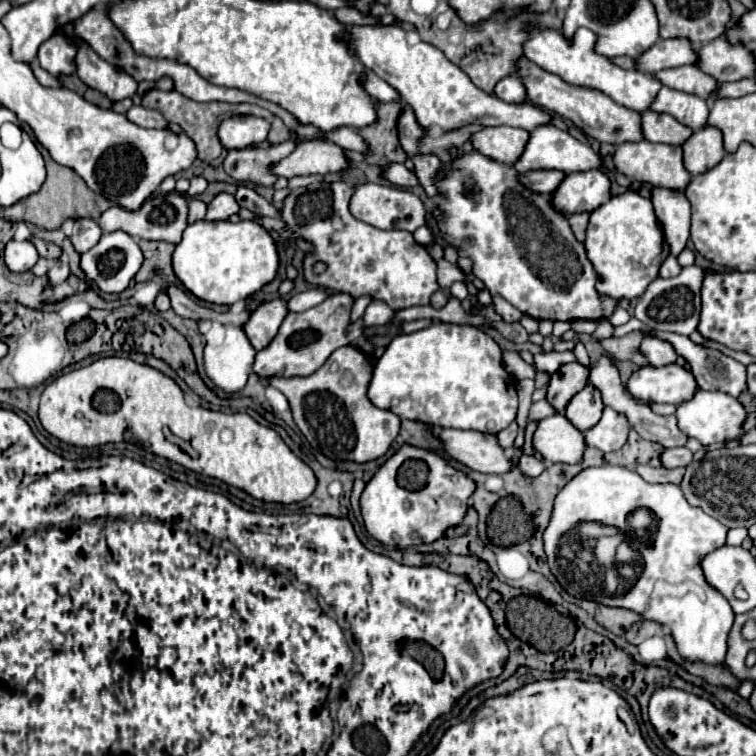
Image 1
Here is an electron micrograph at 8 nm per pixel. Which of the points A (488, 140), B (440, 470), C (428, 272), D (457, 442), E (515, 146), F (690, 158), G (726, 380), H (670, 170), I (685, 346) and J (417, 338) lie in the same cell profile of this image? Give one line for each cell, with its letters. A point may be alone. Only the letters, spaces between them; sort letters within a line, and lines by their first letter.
A E
B
C
D
F
G I
H
J

